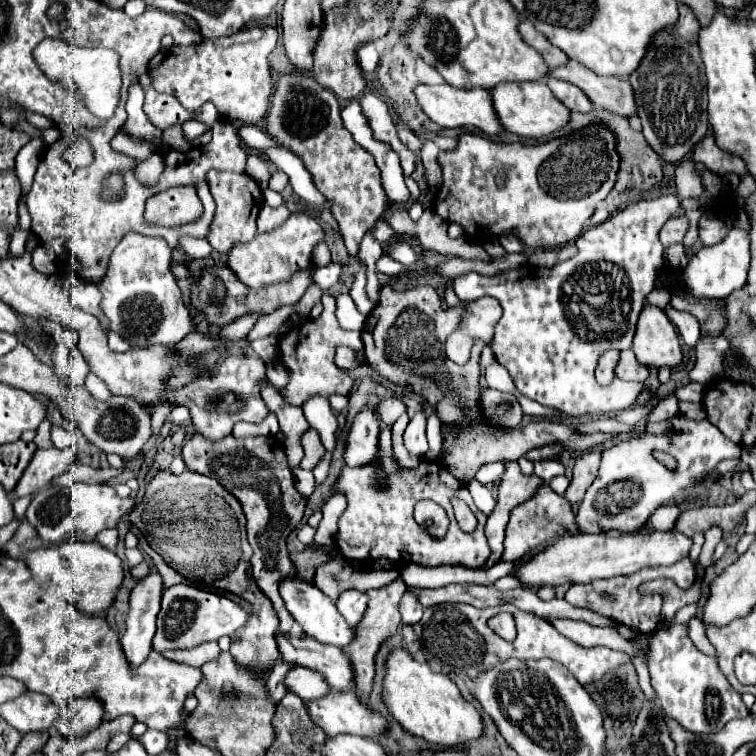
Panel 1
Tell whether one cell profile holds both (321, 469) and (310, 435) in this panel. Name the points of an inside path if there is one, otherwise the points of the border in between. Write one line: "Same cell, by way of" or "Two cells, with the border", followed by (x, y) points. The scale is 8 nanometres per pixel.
Two cells, with the border (312, 470), (315, 468), (315, 465), (317, 465), (317, 463), (319, 462), (319, 459), (321, 459), (321, 457), (325, 454), (326, 450)

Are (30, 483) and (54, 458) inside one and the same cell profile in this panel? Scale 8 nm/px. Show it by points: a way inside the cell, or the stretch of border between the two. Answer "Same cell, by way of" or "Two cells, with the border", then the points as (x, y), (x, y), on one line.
Same cell, by way of (31, 483)

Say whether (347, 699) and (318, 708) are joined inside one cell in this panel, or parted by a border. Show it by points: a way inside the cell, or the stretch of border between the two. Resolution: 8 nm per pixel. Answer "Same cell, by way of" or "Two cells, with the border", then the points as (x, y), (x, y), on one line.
Same cell, by way of (333, 712)

